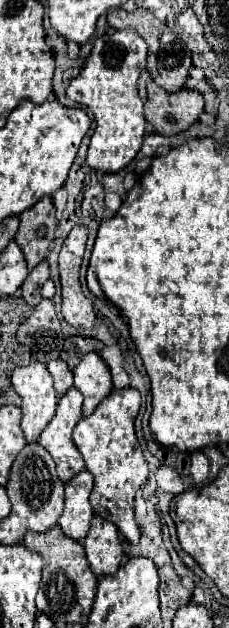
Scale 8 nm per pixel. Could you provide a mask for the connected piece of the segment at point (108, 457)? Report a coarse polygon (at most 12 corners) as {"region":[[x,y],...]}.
{"region":[[114,388],[74,428],[90,504],[130,544],[148,464],[136,388]]}

